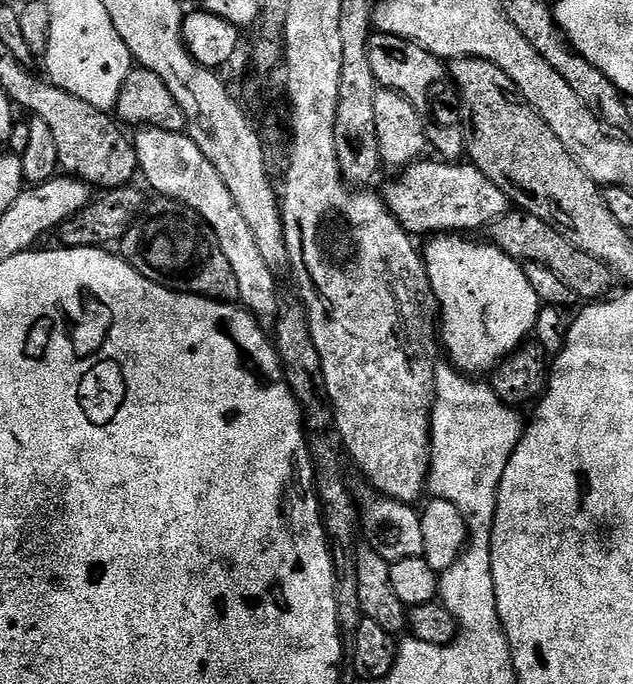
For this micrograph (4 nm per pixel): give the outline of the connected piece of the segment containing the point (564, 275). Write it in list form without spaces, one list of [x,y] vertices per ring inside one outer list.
[[[509,210],[503,217],[491,223],[490,232],[491,243],[508,256],[554,270],[554,274],[558,274],[558,278],[562,278],[562,282],[570,286],[573,297],[580,299],[581,296],[584,302],[599,302],[613,291],[614,273],[607,265],[598,262],[598,258],[578,250],[561,232],[554,230],[554,226],[542,222],[542,218],[534,218],[534,214]]]

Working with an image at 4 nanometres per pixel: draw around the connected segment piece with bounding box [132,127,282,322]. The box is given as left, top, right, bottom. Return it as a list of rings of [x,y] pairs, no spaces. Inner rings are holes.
[[[145,127],[133,137],[133,148],[139,162],[139,173],[146,178],[157,195],[165,199],[176,200],[190,206],[203,218],[215,237],[218,238],[222,254],[230,262],[230,270],[234,270],[234,278],[238,278],[238,300],[257,320],[261,322],[275,321],[282,307],[282,300],[276,293],[276,276],[273,269],[266,266],[266,261],[259,253],[258,244],[246,218],[239,213],[230,190],[214,169],[210,160],[195,146],[187,133],[174,132]]]

